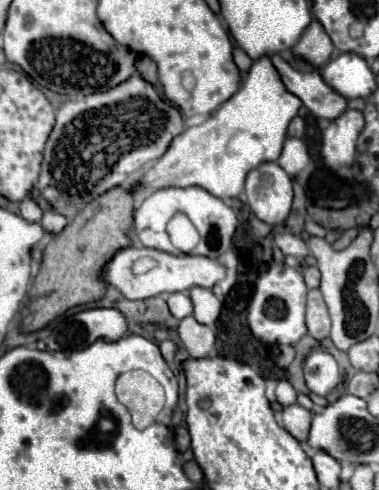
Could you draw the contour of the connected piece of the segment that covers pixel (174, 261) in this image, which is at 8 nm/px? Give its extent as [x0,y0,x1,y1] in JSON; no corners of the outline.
[102,247,226,299]

